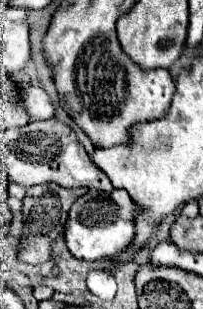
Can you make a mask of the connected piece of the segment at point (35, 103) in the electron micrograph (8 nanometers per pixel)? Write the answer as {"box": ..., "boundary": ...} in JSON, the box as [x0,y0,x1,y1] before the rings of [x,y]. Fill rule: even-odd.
{"box":[20,86,54,120],"boundary":[[[38,86],[22,88],[20,102],[32,120],[44,120],[44,118],[50,118],[54,114],[54,106],[52,106],[48,94]]]}

